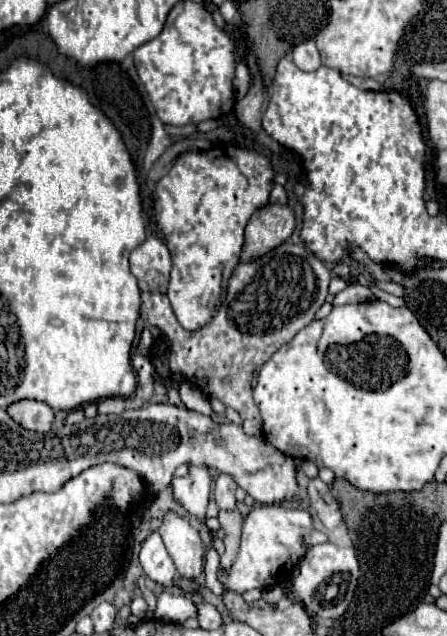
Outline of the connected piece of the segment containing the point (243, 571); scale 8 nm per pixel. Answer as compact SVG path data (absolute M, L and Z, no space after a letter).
M260 505L244 519L242 543L236 561L230 569L218 571L218 581L232 593L246 593L250 589L266 589L284 581L298 559L306 553L302 537L312 531L312 515L304 509L288 509L284 505Z

